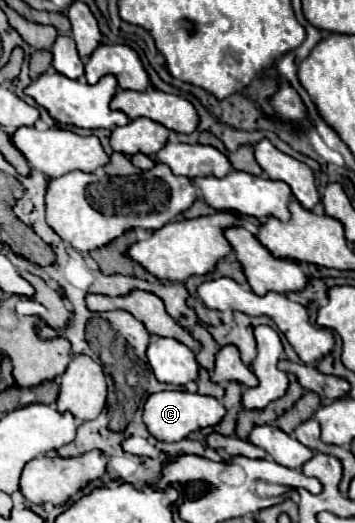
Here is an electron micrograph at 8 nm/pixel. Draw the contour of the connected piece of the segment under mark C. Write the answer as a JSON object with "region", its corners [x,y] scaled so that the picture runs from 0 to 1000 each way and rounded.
{"region":[[[499,746],[499,750],[437,750],[437,753],[425,753],[408,769],[403,807],[408,807],[414,822],[442,841],[454,841],[454,845],[504,845],[504,841],[527,837],[538,826],[549,826],[561,818],[617,811],[628,803],[628,795],[634,795],[634,776],[611,761]]]}

